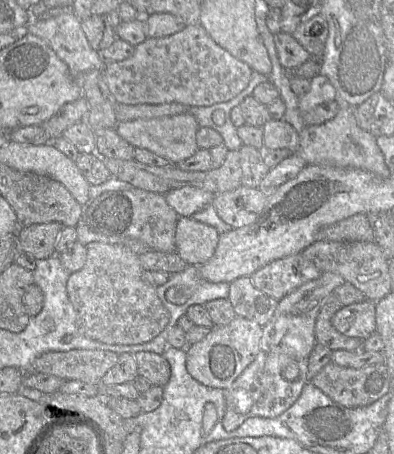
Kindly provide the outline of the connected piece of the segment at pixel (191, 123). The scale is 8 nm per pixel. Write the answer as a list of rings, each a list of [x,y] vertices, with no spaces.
[[[190,113],[152,119],[136,119],[118,122],[115,129],[120,137],[135,148],[147,149],[176,165],[193,156],[199,149],[196,134],[200,126]]]

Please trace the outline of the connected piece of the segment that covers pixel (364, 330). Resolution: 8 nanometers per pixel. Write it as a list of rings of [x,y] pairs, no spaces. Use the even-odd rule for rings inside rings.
[[[365,299],[341,308],[332,317],[332,325],[341,334],[364,341],[376,332],[375,302]]]

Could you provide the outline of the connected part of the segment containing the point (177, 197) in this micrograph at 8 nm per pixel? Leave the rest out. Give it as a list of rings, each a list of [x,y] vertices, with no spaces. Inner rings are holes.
[[[182,187],[173,189],[164,196],[179,217],[191,217],[210,206],[215,194],[200,188]]]

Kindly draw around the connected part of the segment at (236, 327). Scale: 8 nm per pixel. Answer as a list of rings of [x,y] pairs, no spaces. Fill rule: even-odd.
[[[236,316],[230,323],[212,328],[200,342],[186,348],[186,369],[199,383],[217,389],[228,389],[257,357],[263,327],[254,321]]]

